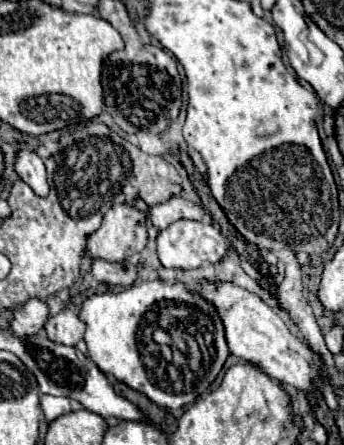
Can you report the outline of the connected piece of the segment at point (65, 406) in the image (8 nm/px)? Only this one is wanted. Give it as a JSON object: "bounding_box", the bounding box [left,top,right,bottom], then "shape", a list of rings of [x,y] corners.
{"bounding_box":[40,395,82,423],"shape":[[[40,395],[40,405],[42,405],[44,417],[48,423],[64,413],[82,409],[82,405],[78,405],[78,401],[68,399],[68,397],[54,397],[54,395]]]}

